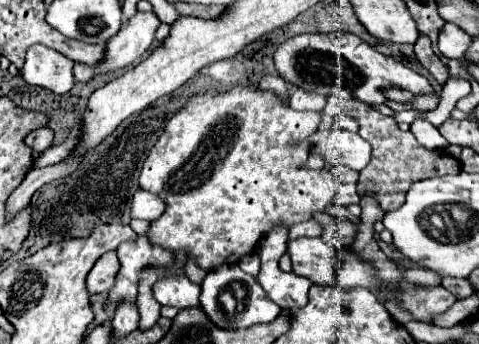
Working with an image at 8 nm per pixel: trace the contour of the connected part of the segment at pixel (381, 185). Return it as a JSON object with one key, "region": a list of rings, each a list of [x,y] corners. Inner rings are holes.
{"region":[[[328,96],[324,114],[332,118],[338,114],[346,114],[358,120],[360,124],[358,134],[372,146],[372,160],[368,162],[364,170],[360,170],[358,196],[372,194],[384,212],[392,212],[404,204],[404,196],[410,184],[424,178],[432,178],[432,176],[446,176],[446,174],[460,172],[460,162],[454,156],[450,156],[446,150],[426,150],[422,144],[416,142],[412,132],[402,132],[390,116],[380,114],[378,110],[374,110],[372,106],[364,102],[344,100],[340,96]]]}

